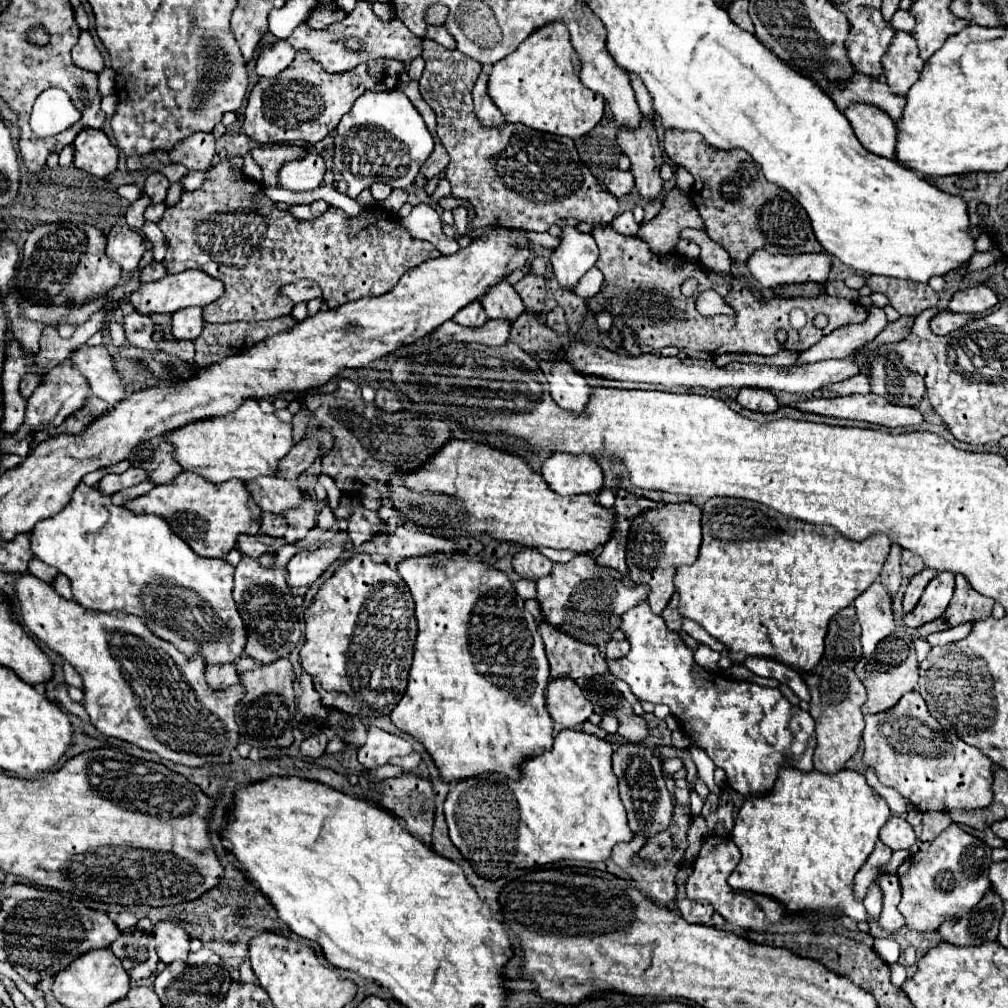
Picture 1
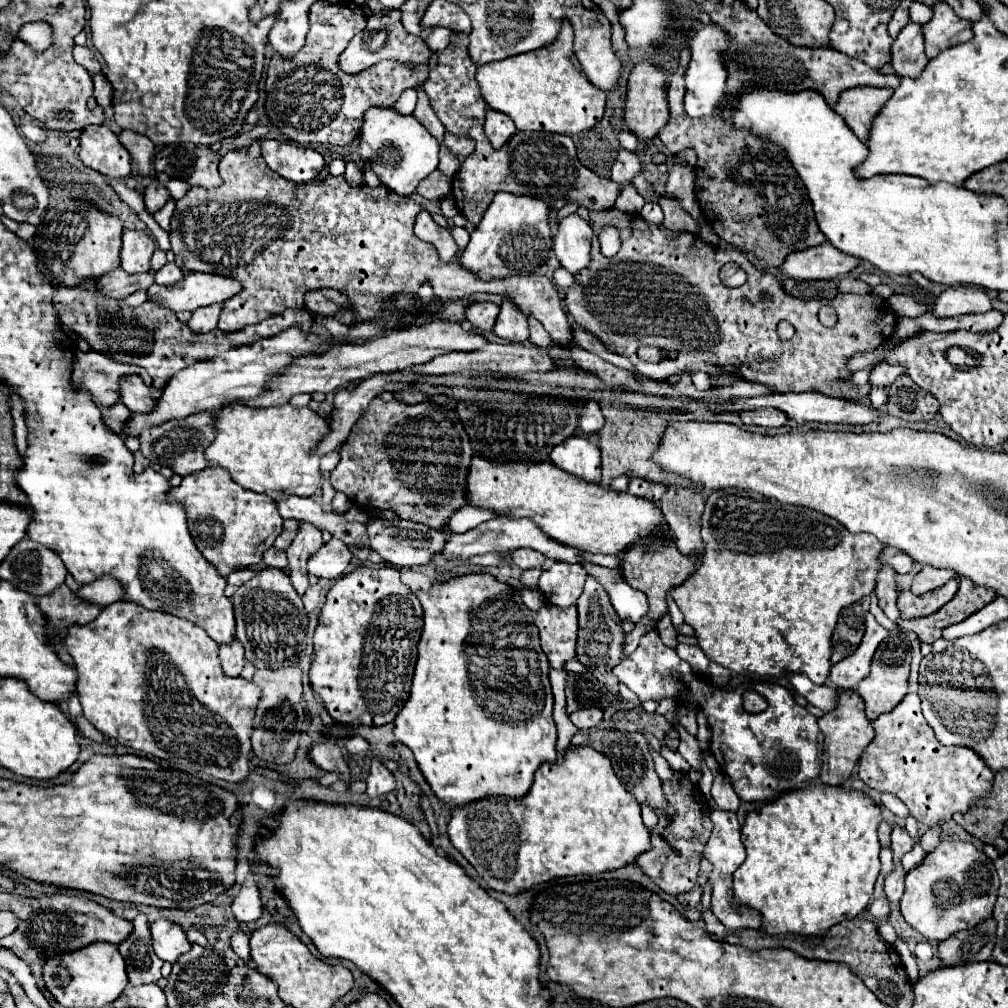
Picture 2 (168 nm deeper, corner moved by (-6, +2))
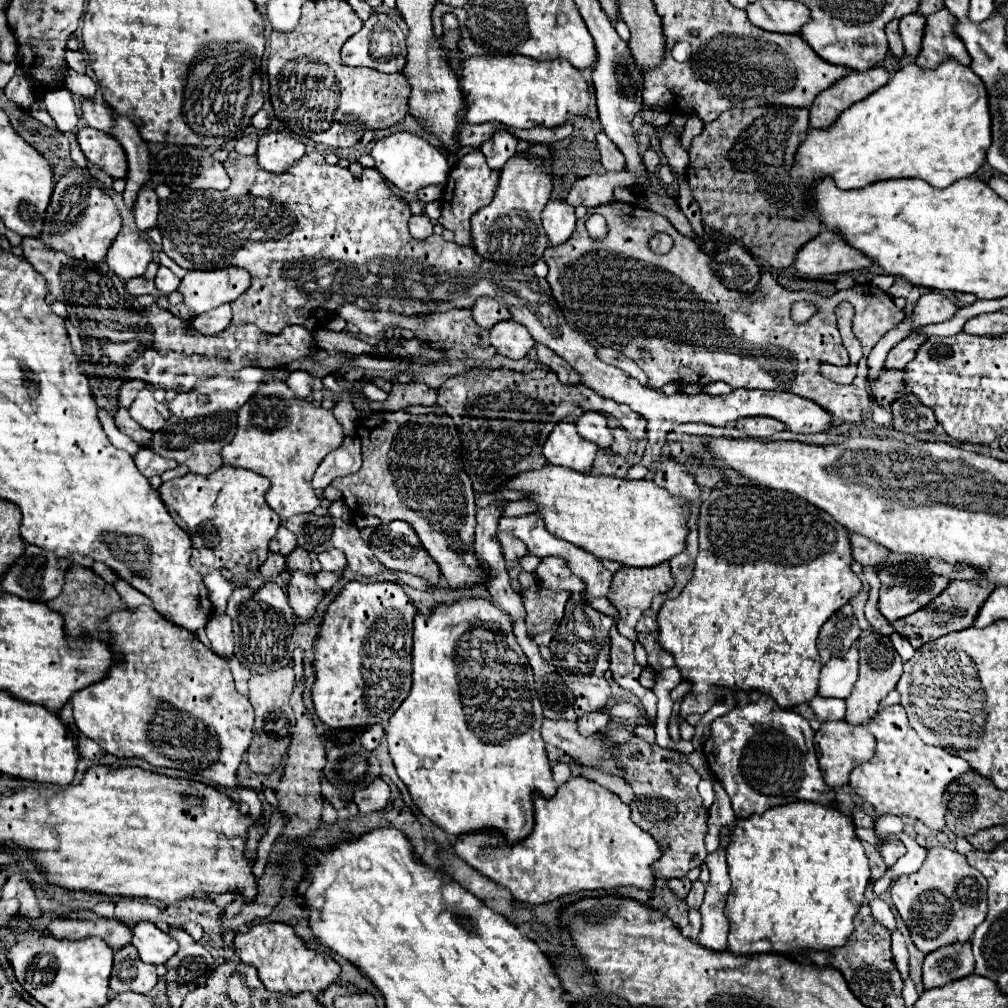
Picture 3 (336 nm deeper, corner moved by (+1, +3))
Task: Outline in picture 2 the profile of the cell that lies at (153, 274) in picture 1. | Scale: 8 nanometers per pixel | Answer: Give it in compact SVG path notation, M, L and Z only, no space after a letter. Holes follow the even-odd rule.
M166 263L160 271L156 271L156 283L158 285L172 285L182 279L182 271L174 263Z

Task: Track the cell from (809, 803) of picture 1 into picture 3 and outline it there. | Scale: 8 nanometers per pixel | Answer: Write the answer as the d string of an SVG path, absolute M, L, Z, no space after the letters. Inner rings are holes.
M797 802L737 820L729 838L727 864L731 892L725 906L725 916L731 924L727 942L729 952L775 952L799 958L805 950L819 952L839 948L853 936L853 918L863 904L863 894L871 872L865 850L855 838L855 826L847 816L831 806Z

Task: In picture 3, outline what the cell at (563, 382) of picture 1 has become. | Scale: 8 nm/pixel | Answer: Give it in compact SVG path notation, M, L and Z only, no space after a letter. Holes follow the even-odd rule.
M585 412L579 420L577 420L577 430L583 438L587 440L595 440L595 444L599 446L599 450L607 450L613 444L613 434L607 426L607 418L603 414L597 412Z

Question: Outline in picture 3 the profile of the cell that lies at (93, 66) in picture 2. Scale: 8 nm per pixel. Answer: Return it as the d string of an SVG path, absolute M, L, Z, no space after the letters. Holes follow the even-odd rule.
M67 50L67 52L65 52L65 62L67 62L69 68L73 68L73 70L79 72L79 74L83 74L85 68L87 68L87 60L85 60L85 56L83 56L81 52L71 52L71 50Z

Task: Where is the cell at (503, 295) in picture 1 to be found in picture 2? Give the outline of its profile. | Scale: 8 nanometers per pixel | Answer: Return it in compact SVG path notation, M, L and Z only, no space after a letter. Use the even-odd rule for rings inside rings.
M504 301L500 305L494 333L508 341L526 341L528 339L526 315L520 309L516 309L516 305L512 301Z

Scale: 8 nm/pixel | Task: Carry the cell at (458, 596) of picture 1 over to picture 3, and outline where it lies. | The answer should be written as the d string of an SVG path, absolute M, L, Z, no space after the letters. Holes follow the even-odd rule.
M461 600L455 602L453 606L437 606L431 616L417 614L415 628L413 628L413 686L409 696L403 700L399 710L389 718L389 724L385 728L385 738L389 742L389 754L393 758L397 776L403 780L407 786L415 806L421 810L423 816L427 816L435 826L445 830L449 836L459 838L469 832L483 832L483 830L493 830L509 844L517 844L525 840L535 826L533 820L533 796L553 796L557 792L557 786L551 778L551 766L545 754L545 742L541 740L541 702L535 692L535 682L533 682L533 670L527 662L527 656L519 648L515 636L513 636L513 624L505 612L501 612L495 604L487 600Z

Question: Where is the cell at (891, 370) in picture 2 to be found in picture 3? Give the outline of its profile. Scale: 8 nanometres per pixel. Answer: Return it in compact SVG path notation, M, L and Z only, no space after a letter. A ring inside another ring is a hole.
M915 334L915 336L909 336L907 340L903 340L901 344L897 344L895 348L891 348L887 362L885 362L885 368L903 370L915 358L919 346L925 344L925 340L927 340L925 334Z

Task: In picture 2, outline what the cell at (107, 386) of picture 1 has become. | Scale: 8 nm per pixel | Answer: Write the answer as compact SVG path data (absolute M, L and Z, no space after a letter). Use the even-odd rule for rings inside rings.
M128 375L120 379L120 403L124 403L132 413L146 413L152 409L152 395L138 375Z

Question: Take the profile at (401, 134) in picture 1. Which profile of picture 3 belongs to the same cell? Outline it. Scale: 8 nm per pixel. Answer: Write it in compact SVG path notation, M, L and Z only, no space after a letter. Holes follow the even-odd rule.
M397 132L383 140L377 140L371 156L375 158L375 168L385 176L385 180L395 184L403 192L415 194L419 188L431 184L445 184L449 176L449 164L445 154L439 148L431 146L427 140L409 132Z

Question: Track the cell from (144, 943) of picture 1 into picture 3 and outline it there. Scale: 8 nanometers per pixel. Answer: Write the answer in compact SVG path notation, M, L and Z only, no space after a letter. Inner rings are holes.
M129 944L115 952L115 972L111 974L109 988L115 992L139 992L147 994L157 982L155 966L137 960L137 950Z

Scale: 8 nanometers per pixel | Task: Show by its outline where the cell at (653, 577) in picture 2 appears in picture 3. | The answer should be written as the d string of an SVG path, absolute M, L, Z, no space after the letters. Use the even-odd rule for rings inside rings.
M659 564L653 568L621 568L613 580L611 580L611 594L607 596L607 600L617 608L619 612L619 620L617 620L617 630L619 634L627 636L629 640L633 640L635 646L635 659L643 668L648 666L647 652L641 646L640 642L635 638L635 624L641 618L641 614L651 606L653 596L669 592L673 588L673 578L671 578L671 570L669 564Z

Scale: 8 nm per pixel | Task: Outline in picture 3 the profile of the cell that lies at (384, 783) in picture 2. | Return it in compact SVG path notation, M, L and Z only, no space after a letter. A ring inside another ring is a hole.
M377 778L373 784L355 790L353 802L359 808L359 814L369 814L369 812L383 810L389 802L389 786L381 778Z

